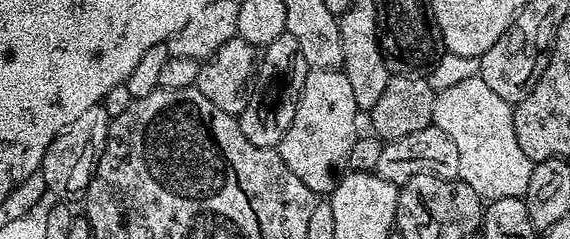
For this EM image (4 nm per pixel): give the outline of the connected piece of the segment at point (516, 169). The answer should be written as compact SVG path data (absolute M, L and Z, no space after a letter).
M478 74L437 91L433 125L454 138L454 146L458 146L459 179L465 180L482 198L523 196L530 182L533 161L522 154L522 146L514 138L512 109L513 105L498 98Z

